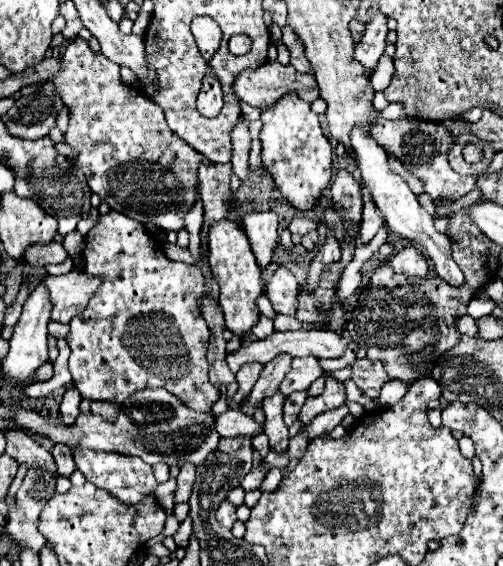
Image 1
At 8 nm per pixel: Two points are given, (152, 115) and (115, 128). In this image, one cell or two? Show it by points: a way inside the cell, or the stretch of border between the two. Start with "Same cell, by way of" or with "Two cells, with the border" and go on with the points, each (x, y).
Same cell, by way of (134, 119)

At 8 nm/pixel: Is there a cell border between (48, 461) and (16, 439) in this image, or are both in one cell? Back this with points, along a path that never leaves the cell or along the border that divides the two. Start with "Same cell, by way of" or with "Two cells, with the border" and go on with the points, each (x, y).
Same cell, by way of (33, 450)

